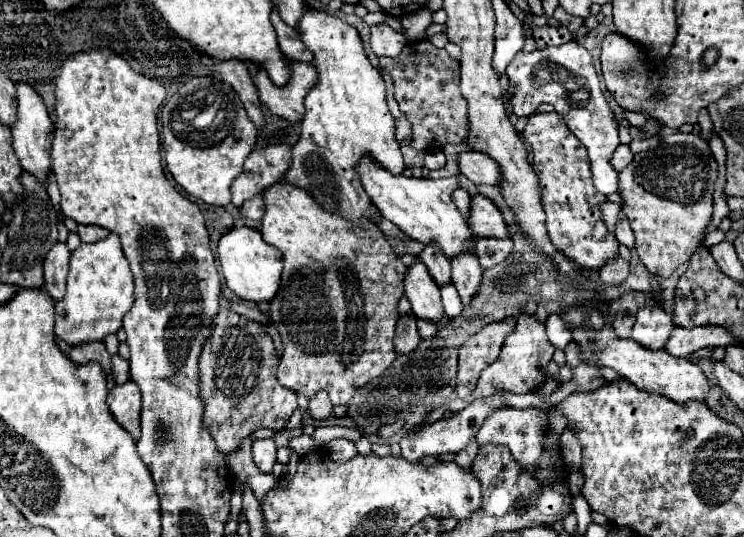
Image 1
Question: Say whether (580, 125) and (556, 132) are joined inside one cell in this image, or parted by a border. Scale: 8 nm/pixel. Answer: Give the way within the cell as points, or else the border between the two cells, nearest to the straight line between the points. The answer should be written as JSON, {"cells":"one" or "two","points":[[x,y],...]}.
{"cells":"two","points":[[554,112],[562,116],[563,124],[566,124],[567,128],[582,142],[583,148],[587,149],[594,187],[600,193],[607,196]]}

